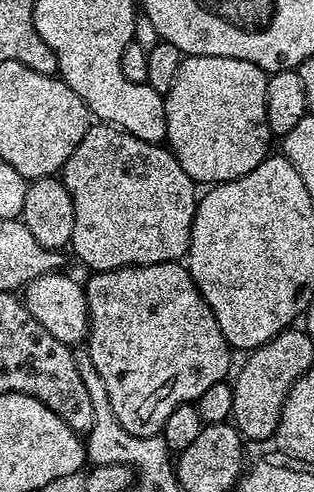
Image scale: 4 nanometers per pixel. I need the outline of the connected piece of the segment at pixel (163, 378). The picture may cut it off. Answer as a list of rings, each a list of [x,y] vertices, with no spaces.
[[[180,262],[135,264],[133,268],[92,272],[89,277],[84,284],[88,303],[86,347],[98,378],[106,385],[112,416],[131,436],[159,436],[166,418],[178,406],[195,402],[210,386],[227,377],[224,375],[228,372],[230,346],[218,326],[218,318],[214,318],[194,278]]]

